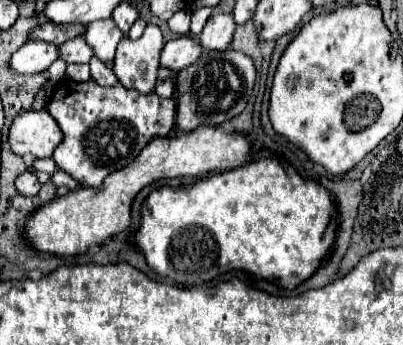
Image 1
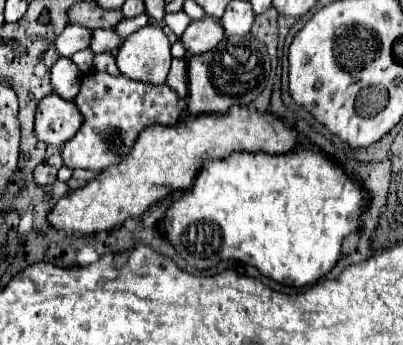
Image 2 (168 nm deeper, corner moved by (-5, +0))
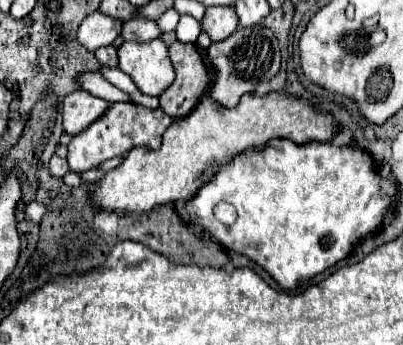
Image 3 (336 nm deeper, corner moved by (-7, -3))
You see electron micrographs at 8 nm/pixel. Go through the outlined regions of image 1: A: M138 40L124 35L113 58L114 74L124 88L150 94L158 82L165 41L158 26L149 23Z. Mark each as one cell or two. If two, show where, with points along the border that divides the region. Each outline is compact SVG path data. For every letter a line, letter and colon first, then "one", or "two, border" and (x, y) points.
A: one

